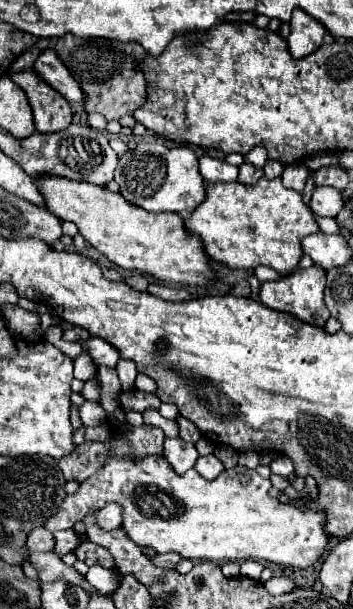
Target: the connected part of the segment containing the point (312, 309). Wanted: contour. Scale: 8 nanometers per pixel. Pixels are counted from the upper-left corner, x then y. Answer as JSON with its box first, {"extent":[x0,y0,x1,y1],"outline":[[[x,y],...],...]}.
{"extent":[259,266,329,326],"outline":[[[311,266],[307,270],[297,268],[293,274],[283,276],[279,280],[267,280],[261,284],[261,292],[259,292],[259,302],[263,302],[265,306],[279,310],[279,312],[287,312],[307,324],[313,326],[325,326],[327,318],[329,318],[329,310],[323,302],[323,294],[325,294],[325,270],[319,266]]]}

